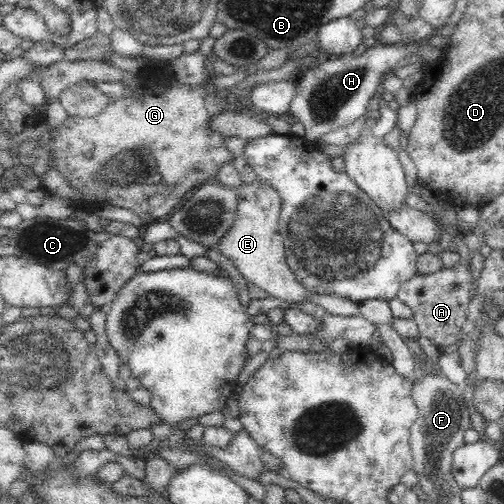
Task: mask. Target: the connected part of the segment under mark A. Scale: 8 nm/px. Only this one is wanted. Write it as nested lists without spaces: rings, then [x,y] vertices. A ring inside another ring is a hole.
[[[468,260],[465,263],[458,261],[452,268],[443,266],[441,270],[428,275],[418,274],[402,284],[395,297],[412,310],[413,316],[410,320],[419,328],[421,339],[435,344],[441,355],[446,348],[457,343],[462,325],[466,322],[469,301],[475,288],[471,272],[470,260]]]

